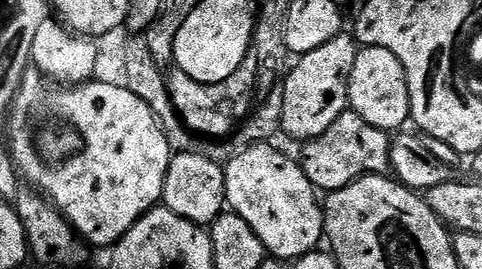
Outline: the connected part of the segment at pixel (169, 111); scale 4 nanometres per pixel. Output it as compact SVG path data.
M132 35L128 38L126 45L127 72L128 72L128 91L145 101L147 107L154 113L160 123L163 135L166 137L167 145L173 154L191 153L204 156L214 161L220 166L227 166L231 160L246 153L246 150L256 147L258 144L271 142L276 135L280 135L283 127L282 123L282 104L285 101L283 88L277 87L267 94L255 108L248 118L231 135L222 140L212 140L205 136L198 136L188 130L181 122L179 115L173 107L172 98L169 95L167 78L161 66L154 61L145 36Z

